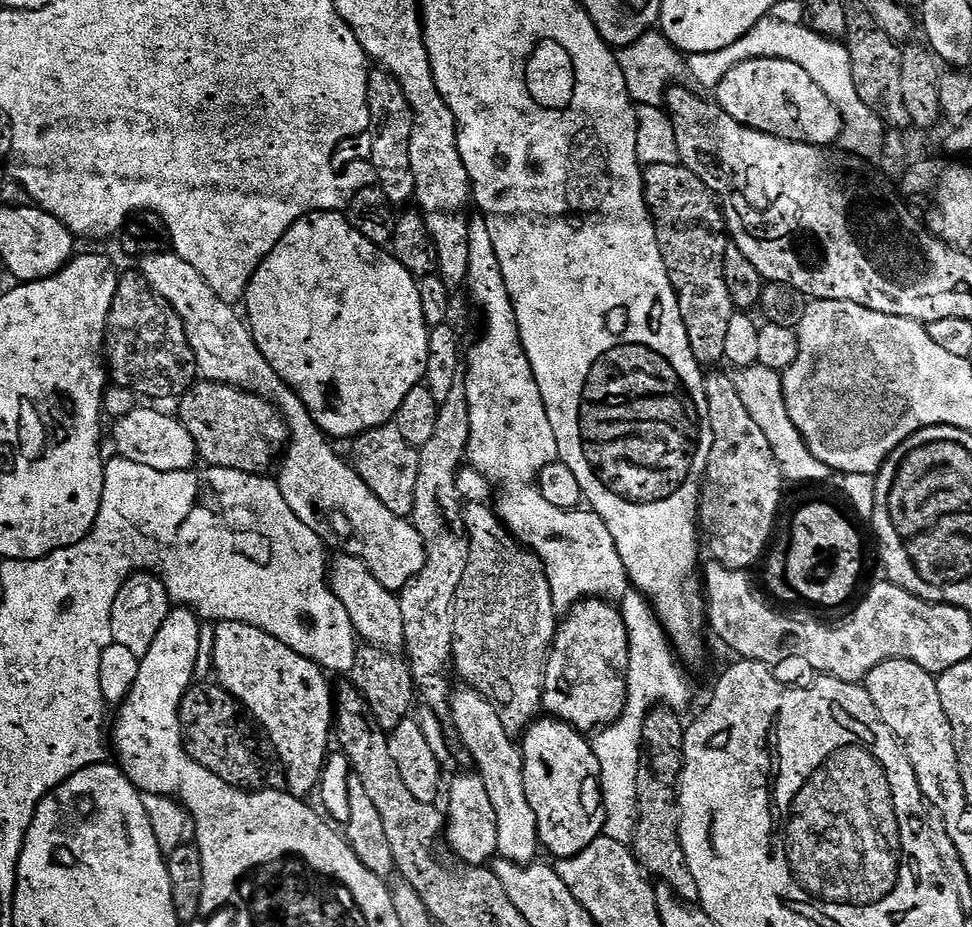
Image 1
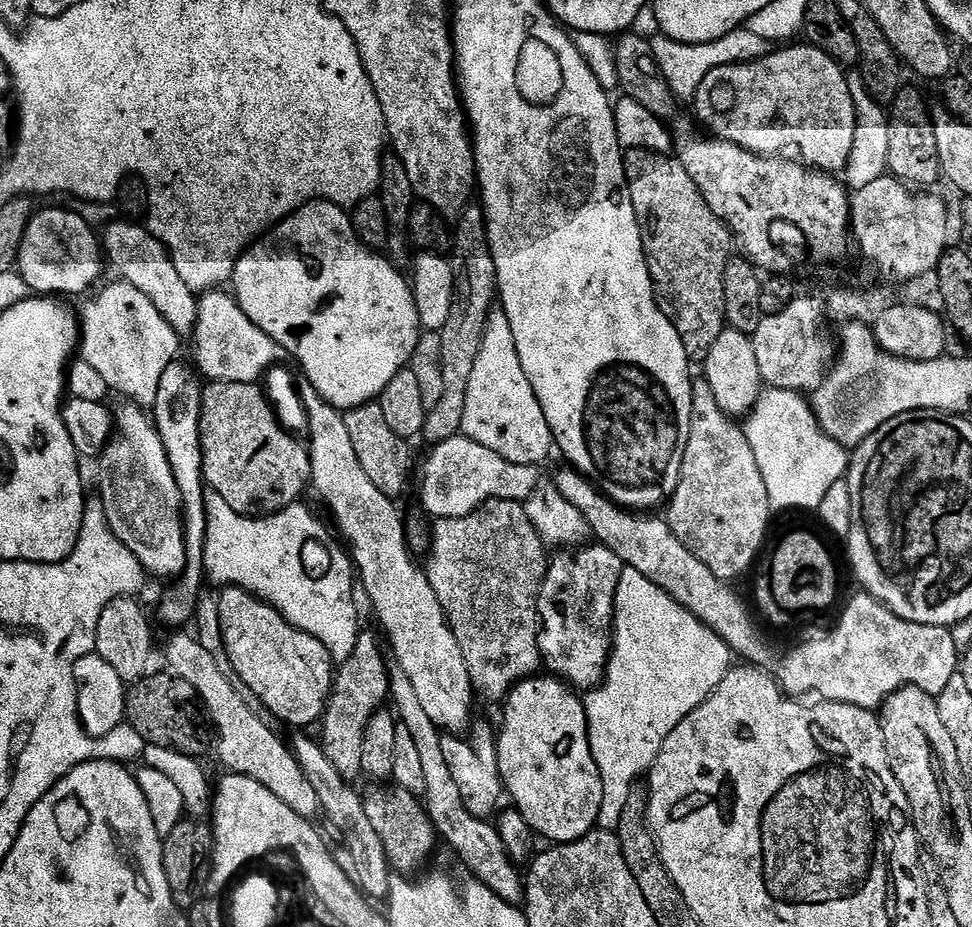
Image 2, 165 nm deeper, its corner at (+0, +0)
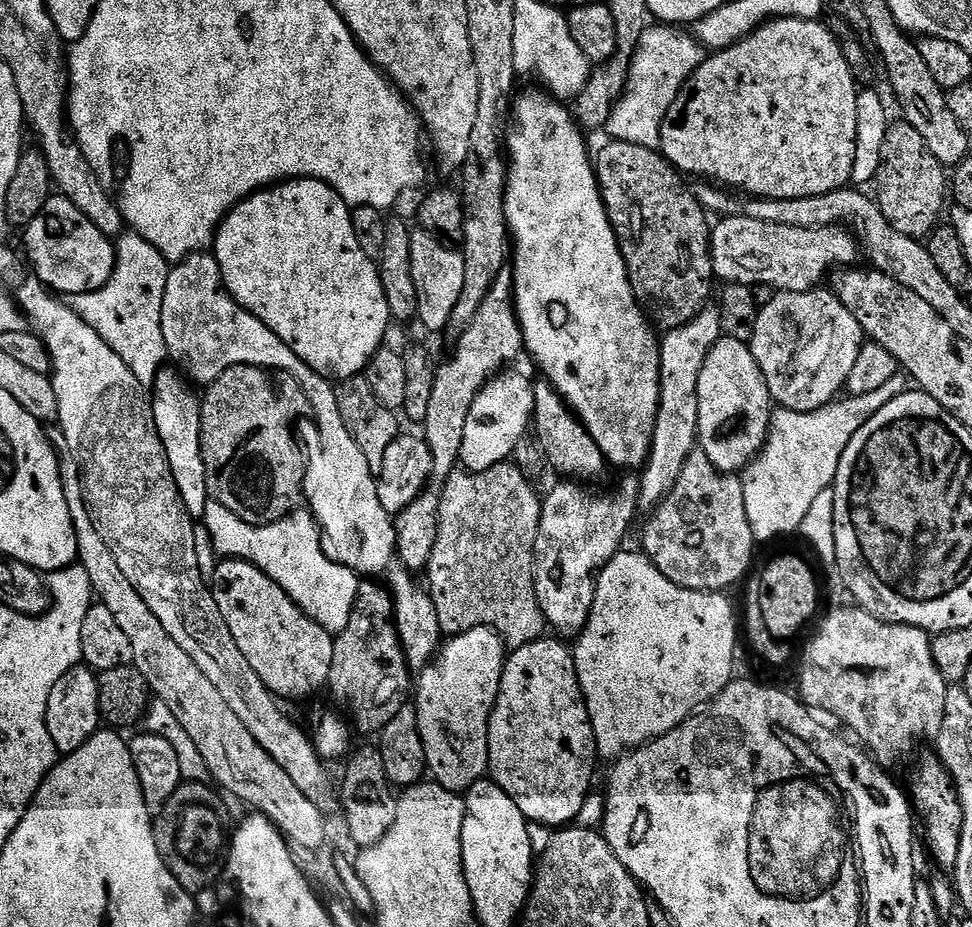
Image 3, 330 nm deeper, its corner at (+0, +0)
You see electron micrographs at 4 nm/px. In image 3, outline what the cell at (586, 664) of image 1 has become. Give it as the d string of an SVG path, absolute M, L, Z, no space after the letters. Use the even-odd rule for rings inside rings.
M624 480L620 489L613 496L603 496L600 492L591 492L591 487L580 482L560 482L556 489L547 497L543 497L540 506L540 525L536 539L536 597L542 610L547 627L552 628L557 637L579 637L580 633L589 627L590 610L596 597L596 578L601 568L604 568L616 553L621 551L624 535L628 532L628 523L638 513L640 498L640 481Z

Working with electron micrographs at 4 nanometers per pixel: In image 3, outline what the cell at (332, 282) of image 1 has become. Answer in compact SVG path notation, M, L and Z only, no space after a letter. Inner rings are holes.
M286 180L272 185L271 188L262 188L253 196L247 196L243 202L229 210L228 216L221 222L220 229L216 231L214 255L228 295L237 300L247 312L254 314L254 318L261 320L275 336L282 338L282 342L286 342L286 346L290 346L290 350L294 350L294 354L298 354L298 358L302 358L302 362L306 362L310 370L314 370L325 380L339 382L361 375L372 361L373 354L385 343L384 335L388 332L388 324L393 323L393 318L389 307L386 306L386 294L382 290L382 278L377 261L362 254L362 246L358 246L350 205L321 180Z

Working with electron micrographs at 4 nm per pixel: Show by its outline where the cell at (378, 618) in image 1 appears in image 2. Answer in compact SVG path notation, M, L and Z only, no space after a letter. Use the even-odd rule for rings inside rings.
M393 671L390 676L390 700L396 703L395 715L399 723L410 730L410 736L414 738L414 746L422 761L426 777L426 790L422 803L428 809L428 817L436 828L437 837L444 840L456 851L456 856L469 868L475 879L481 880L486 887L494 890L498 898L502 898L507 904L519 905L526 896L526 880L519 872L517 861L513 860L504 848L500 837L499 827L493 826L488 820L474 818L470 810L462 803L462 793L454 782L450 766L446 766L446 757L442 754L442 732L436 727L433 720L426 714L426 709L418 702L414 686L410 686L410 678L404 672Z

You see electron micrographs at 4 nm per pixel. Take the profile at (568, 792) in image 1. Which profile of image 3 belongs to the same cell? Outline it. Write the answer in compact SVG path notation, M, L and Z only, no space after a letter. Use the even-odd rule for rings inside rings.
M541 638L521 648L513 648L510 655L505 659L500 693L488 723L488 772L490 773L490 779L498 786L502 786L502 790L506 790L506 794L510 794L510 798L514 798L514 806L518 806L518 810L522 810L523 816L529 820L529 823L535 825L536 823L544 824L550 826L549 828L561 828L575 821L573 819L583 810L584 803L588 800L588 791L592 788L592 775L596 772L598 753L596 751L594 730L590 722L590 714L580 689L580 679L576 673L576 657L573 649L569 645L567 648L564 645L567 643L561 642L559 639L548 639Z

